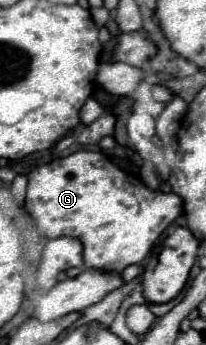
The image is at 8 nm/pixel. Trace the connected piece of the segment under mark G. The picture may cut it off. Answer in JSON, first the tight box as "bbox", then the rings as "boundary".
{"bbox":[26,151,182,271],"boundary":[[[76,151],[28,175],[26,209],[46,237],[78,237],[84,245],[86,269],[124,271],[150,253],[166,227],[182,213],[182,199],[136,183],[100,151]]]}

